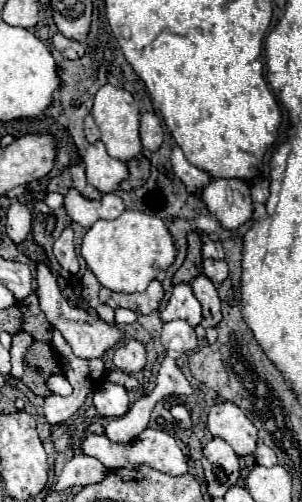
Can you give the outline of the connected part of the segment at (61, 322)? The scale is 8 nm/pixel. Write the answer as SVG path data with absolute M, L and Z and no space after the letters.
M37 263L37 297L39 297L39 307L45 313L47 321L51 323L51 327L59 329L61 335L65 337L65 341L71 345L73 353L81 359L93 359L93 357L101 357L107 349L111 349L121 337L123 331L119 331L115 325L105 323L97 317L89 317L85 311L69 307L63 291L57 285L57 279L53 277L51 269L45 263Z

